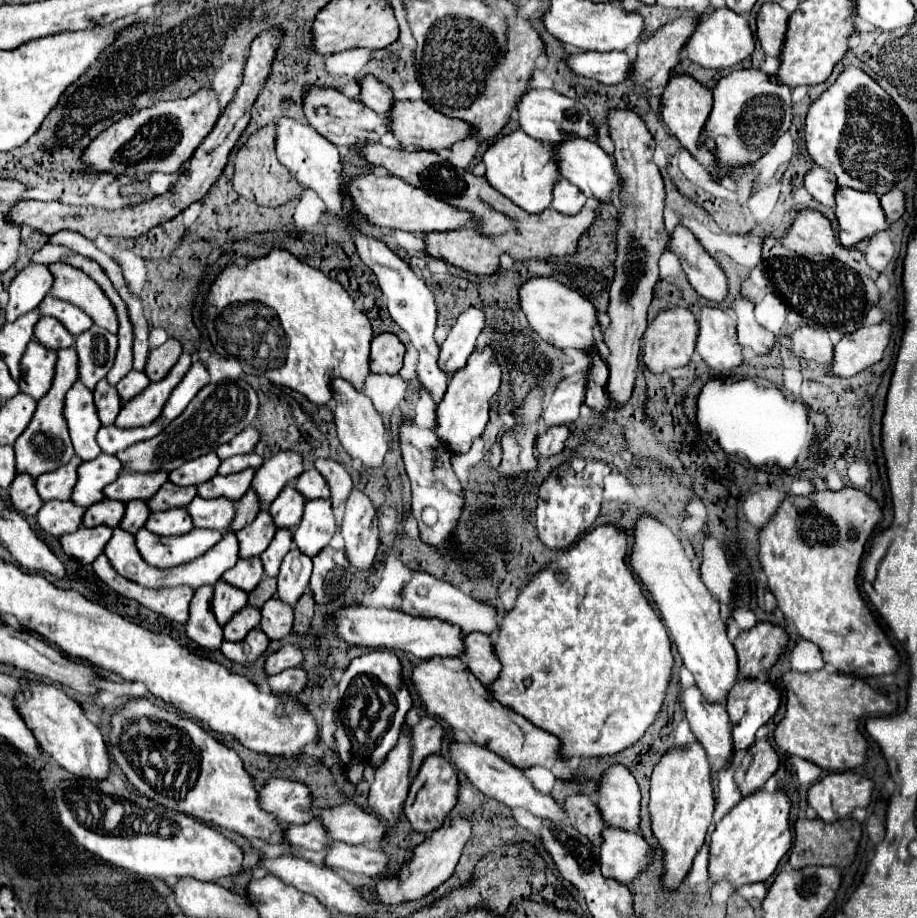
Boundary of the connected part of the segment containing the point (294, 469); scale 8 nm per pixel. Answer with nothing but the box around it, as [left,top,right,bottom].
[252,451,304,509]

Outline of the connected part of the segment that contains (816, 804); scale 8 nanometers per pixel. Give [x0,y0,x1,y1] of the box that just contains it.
[808,773,874,823]

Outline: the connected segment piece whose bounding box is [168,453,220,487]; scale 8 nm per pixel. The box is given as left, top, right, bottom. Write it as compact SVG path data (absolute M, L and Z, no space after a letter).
M208 453L204 457L198 457L196 461L188 461L188 465L182 465L180 469L172 471L168 475L170 483L174 485L200 485L216 475L216 469L220 465L220 459L216 453Z

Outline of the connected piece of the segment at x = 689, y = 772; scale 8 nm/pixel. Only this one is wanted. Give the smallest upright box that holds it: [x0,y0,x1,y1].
[648,741,714,889]

